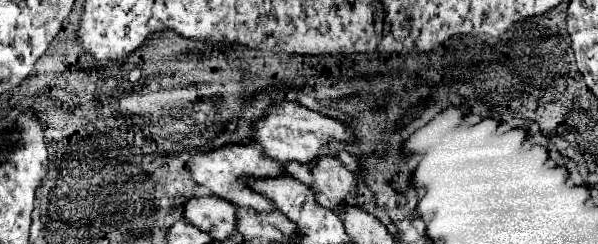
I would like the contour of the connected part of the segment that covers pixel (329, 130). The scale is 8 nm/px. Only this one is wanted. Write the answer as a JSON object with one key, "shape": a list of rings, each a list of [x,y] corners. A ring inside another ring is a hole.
{"shape":[[[284,101],[282,105],[272,105],[268,117],[254,123],[252,133],[254,133],[254,141],[264,149],[264,153],[280,163],[288,163],[288,161],[314,163],[322,155],[324,145],[330,145],[332,141],[352,145],[356,141],[356,135],[344,123],[324,117],[300,103],[290,103],[290,101]]]}

